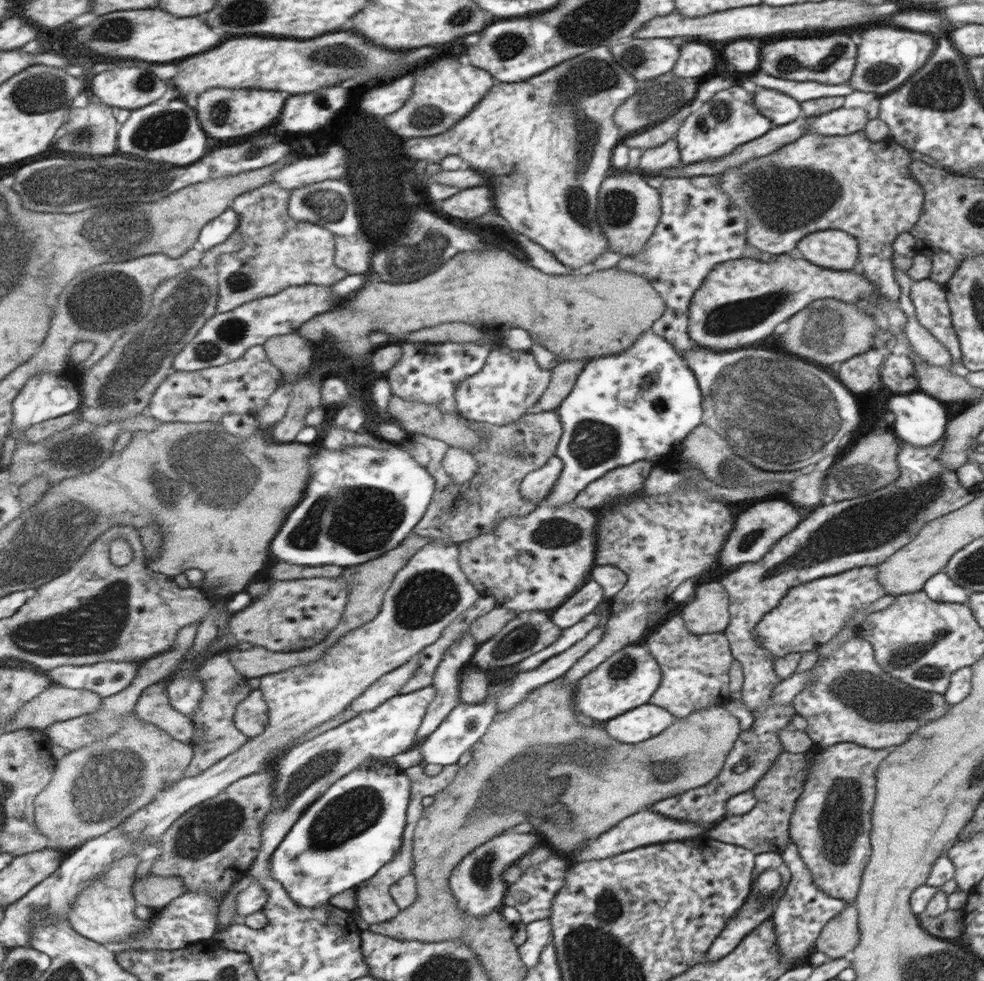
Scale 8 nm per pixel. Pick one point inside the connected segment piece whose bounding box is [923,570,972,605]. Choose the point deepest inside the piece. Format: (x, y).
(940, 587)

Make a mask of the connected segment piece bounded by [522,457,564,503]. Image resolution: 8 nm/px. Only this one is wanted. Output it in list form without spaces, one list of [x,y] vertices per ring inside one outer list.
[[[552,457],[545,466],[529,473],[524,478],[522,492],[524,499],[534,503],[541,503],[552,494],[552,486],[556,486],[560,474],[563,473],[564,462],[558,457]]]

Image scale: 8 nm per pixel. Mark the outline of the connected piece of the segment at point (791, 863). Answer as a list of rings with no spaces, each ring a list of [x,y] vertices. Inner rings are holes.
[[[788,843],[781,857],[790,869],[791,877],[786,885],[786,892],[782,896],[772,917],[776,926],[776,946],[779,946],[780,960],[796,963],[805,963],[814,951],[816,940],[821,930],[847,907],[847,902],[839,898],[832,898],[824,894],[813,883],[812,875],[801,860],[796,845]]]

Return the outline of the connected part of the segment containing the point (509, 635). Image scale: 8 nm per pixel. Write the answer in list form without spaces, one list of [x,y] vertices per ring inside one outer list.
[[[530,611],[527,614],[519,614],[498,634],[478,645],[476,652],[472,655],[470,665],[489,672],[493,669],[516,664],[524,658],[544,650],[546,646],[550,646],[560,636],[560,633],[561,628],[549,619],[548,612]]]

